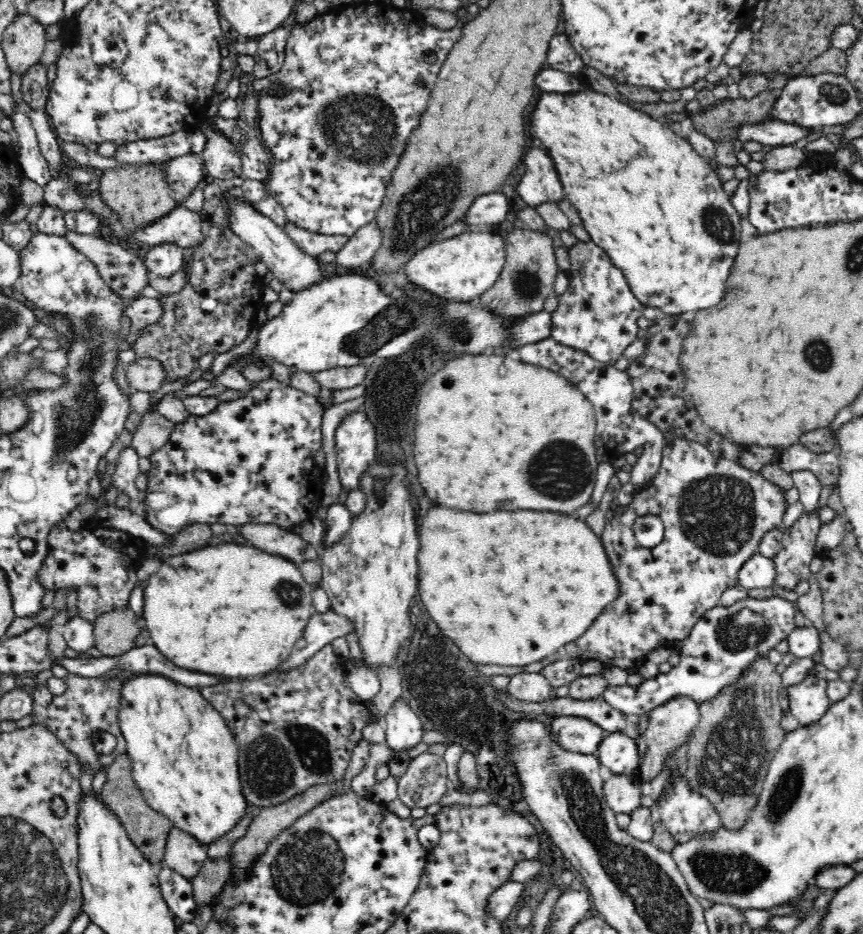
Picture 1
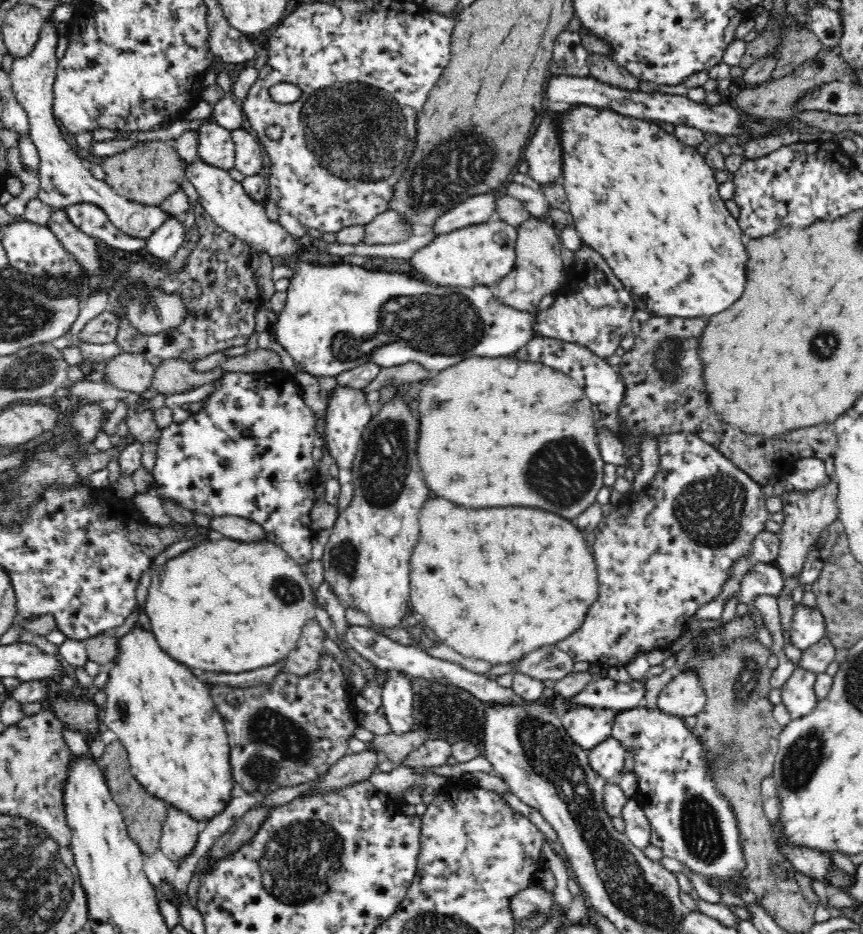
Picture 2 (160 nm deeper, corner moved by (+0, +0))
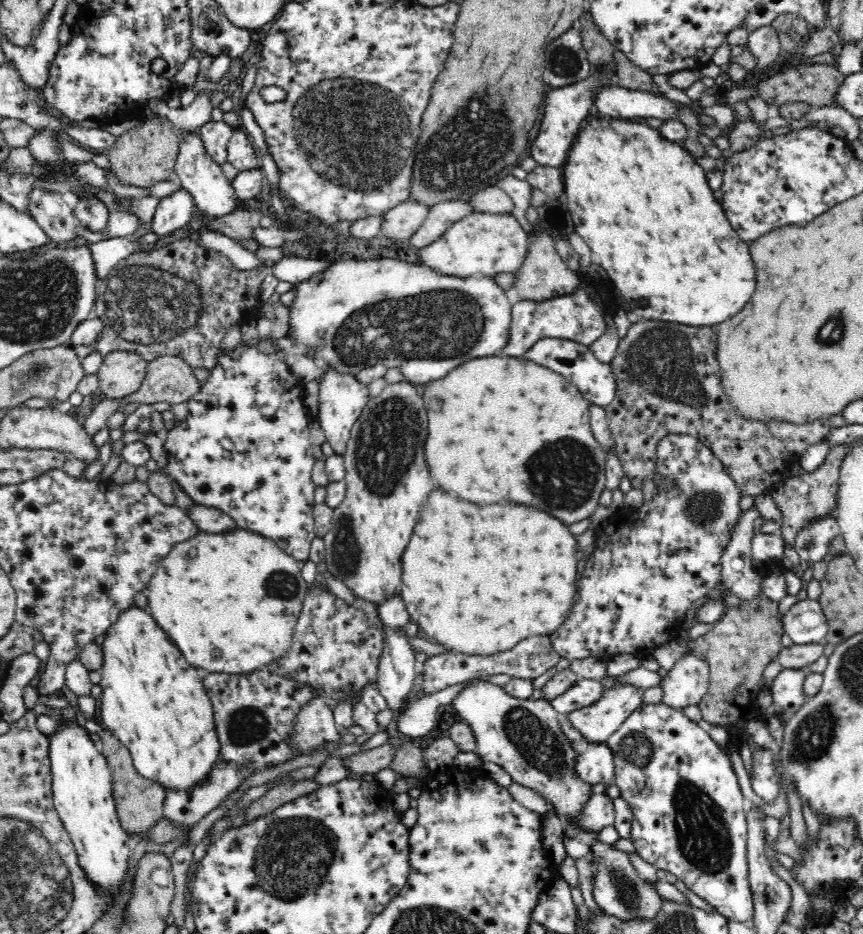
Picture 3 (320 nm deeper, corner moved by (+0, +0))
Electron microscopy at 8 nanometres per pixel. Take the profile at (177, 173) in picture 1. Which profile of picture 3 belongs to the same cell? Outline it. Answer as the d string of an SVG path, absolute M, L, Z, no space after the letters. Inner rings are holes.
M202 90L188 107L181 107L180 110L169 108L164 100L153 100L149 110L158 116L165 116L173 124L177 134L194 132L194 130L198 130L200 126L204 126L206 122L212 120L212 92L212 90Z

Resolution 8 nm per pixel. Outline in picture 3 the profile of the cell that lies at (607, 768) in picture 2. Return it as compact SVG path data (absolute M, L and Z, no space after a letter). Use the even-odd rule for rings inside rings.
M588 743L586 750L575 759L574 771L578 779L591 787L603 783L607 786L612 784L615 778L612 749L605 743Z

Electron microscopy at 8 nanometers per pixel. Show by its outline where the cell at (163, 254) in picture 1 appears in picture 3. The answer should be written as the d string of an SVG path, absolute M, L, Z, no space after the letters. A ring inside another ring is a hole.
M182 187L160 198L153 214L152 231L168 236L184 228L192 218L195 207L193 196Z

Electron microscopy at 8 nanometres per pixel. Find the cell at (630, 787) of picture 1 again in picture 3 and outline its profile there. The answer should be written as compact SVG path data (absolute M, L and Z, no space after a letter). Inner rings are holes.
M604 793L594 794L582 807L577 818L582 832L597 834L606 826L618 825L615 819L613 800Z

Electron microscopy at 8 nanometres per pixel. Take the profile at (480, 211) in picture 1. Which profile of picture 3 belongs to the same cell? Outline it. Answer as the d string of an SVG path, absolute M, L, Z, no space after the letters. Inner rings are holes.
M463 200L438 202L429 210L426 220L409 238L409 244L419 250L438 240L450 224L472 214L472 205Z

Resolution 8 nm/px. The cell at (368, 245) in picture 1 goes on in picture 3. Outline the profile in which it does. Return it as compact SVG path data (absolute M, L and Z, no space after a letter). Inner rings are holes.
M408 200L383 214L381 234L393 242L408 241L428 216L430 206Z

